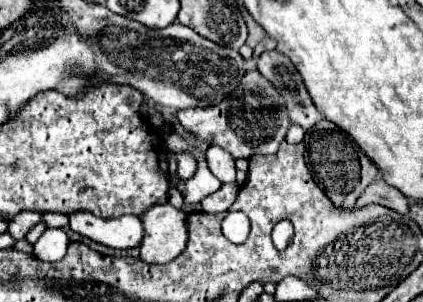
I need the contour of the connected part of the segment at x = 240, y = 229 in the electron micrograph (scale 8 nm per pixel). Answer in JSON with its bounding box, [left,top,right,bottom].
[222,212,250,244]

